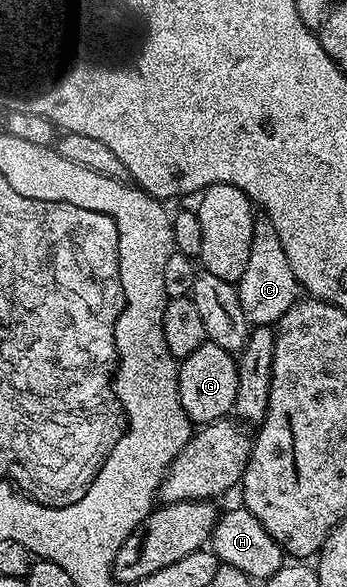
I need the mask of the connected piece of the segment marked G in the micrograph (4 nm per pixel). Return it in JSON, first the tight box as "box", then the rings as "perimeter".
{"box":[177,341,239,425],"perimeter":[[[206,341],[188,355],[186,359],[180,360],[177,375],[177,395],[179,405],[185,410],[185,416],[189,418],[190,424],[208,425],[224,420],[225,414],[231,412],[237,406],[237,390],[239,389],[238,360],[234,352],[215,345],[212,341]]]}

